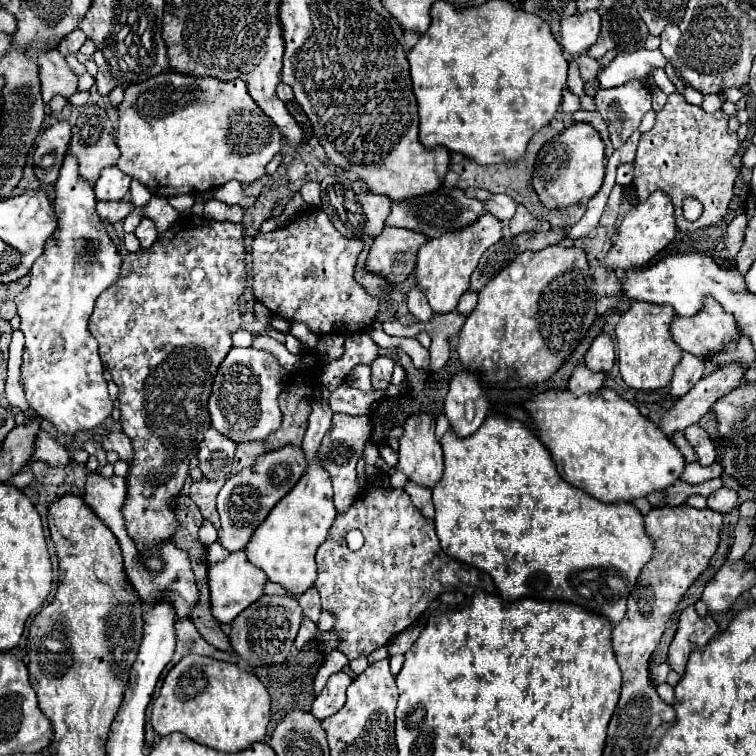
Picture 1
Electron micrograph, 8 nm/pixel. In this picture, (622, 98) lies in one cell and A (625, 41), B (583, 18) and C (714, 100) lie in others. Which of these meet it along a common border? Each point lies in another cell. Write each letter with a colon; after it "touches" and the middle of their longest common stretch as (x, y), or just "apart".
A: apart
B: apart
C: apart

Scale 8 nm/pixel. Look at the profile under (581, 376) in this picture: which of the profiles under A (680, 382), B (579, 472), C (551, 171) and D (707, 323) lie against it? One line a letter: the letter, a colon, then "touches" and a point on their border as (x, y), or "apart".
A: apart
B: touches (585, 393)
C: apart
D: apart

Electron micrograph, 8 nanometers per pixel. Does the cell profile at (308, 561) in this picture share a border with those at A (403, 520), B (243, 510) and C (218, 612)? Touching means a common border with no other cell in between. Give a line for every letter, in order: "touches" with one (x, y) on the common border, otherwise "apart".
A: touches (318, 548)
B: touches (281, 497)
C: touches (254, 564)

